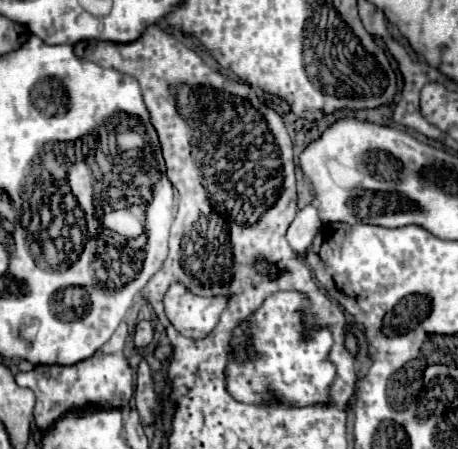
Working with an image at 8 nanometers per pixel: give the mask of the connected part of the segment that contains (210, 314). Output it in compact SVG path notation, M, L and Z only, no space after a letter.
M173 282L163 298L165 314L173 328L187 338L207 338L227 308L227 294L197 296L181 282Z

